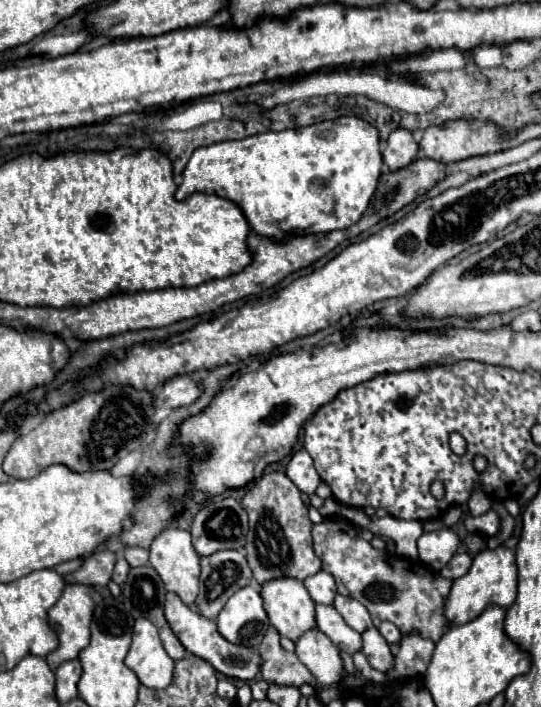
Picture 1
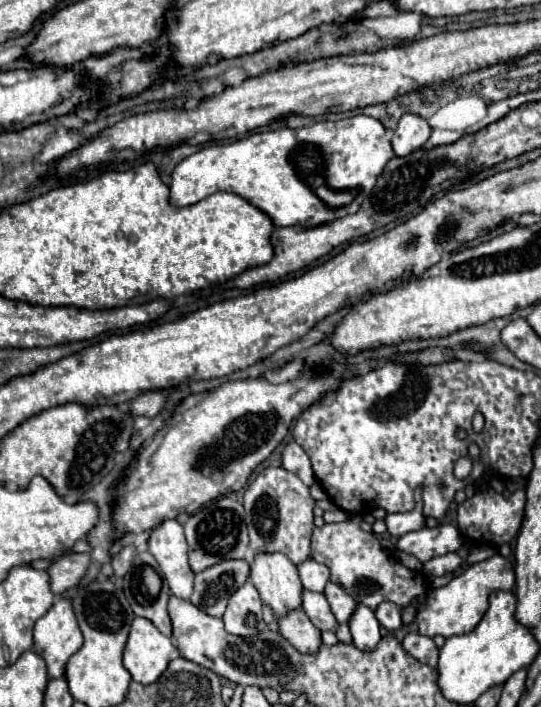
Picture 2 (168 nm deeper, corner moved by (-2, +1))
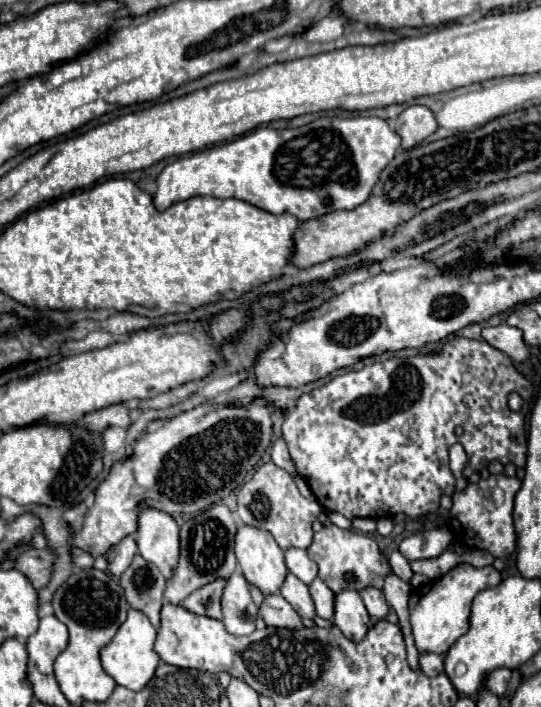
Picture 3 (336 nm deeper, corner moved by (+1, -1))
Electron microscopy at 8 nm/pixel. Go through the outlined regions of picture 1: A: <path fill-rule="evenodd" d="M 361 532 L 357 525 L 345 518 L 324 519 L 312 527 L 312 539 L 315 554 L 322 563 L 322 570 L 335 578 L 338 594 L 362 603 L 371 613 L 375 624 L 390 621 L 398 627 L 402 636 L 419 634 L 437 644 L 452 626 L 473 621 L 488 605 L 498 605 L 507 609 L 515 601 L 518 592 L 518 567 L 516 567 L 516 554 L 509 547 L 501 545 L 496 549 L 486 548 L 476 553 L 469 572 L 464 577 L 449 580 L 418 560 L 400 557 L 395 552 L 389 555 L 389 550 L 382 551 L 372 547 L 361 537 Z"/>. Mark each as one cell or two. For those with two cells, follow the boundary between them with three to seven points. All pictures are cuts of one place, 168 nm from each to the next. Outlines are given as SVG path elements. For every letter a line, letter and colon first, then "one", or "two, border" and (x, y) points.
A: two, border (453, 580), (444, 602), (443, 611), (454, 624)

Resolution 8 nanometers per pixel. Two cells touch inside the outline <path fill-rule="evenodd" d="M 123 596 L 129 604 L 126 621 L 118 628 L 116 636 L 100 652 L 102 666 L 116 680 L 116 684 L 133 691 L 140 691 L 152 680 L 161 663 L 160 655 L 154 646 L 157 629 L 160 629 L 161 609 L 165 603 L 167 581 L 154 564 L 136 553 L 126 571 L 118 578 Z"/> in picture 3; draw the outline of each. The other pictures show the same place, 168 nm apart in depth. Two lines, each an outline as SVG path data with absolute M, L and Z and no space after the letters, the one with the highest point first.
M136 553L132 563L120 575L118 581L129 607L142 612L154 628L160 629L167 581L158 568Z
M129 607L126 621L118 628L116 636L104 646L100 652L102 666L116 680L116 684L133 691L140 691L152 680L156 669L161 663L160 655L154 646L157 628L154 628L142 612Z

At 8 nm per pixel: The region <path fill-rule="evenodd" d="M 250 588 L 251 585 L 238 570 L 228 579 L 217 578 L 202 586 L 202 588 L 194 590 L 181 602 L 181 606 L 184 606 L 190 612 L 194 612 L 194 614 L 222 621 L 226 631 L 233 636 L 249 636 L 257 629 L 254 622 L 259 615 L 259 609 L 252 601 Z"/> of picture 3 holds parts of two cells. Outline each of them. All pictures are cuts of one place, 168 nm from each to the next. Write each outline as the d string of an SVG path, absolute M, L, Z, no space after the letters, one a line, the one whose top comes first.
M240 570L227 579L221 599L222 622L226 631L233 636L249 636L257 629L254 622L259 609L252 601L250 588Z
M217 578L208 584L191 592L181 606L202 616L222 621L221 599L226 588L227 579Z

